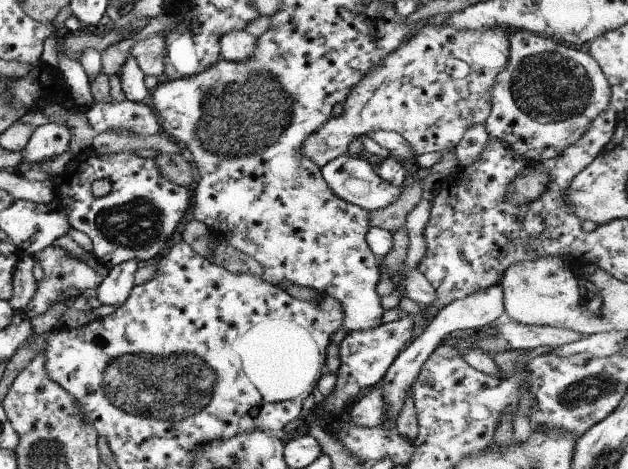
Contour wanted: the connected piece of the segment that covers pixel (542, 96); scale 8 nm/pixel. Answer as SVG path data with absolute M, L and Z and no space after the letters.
M511 30L509 38L509 59L506 68L496 77L492 89L491 113L484 126L490 136L508 143L520 156L534 162L555 159L580 140L591 127L591 122L606 108L611 99L611 86L601 66L590 53L555 42L550 37L530 31Z

